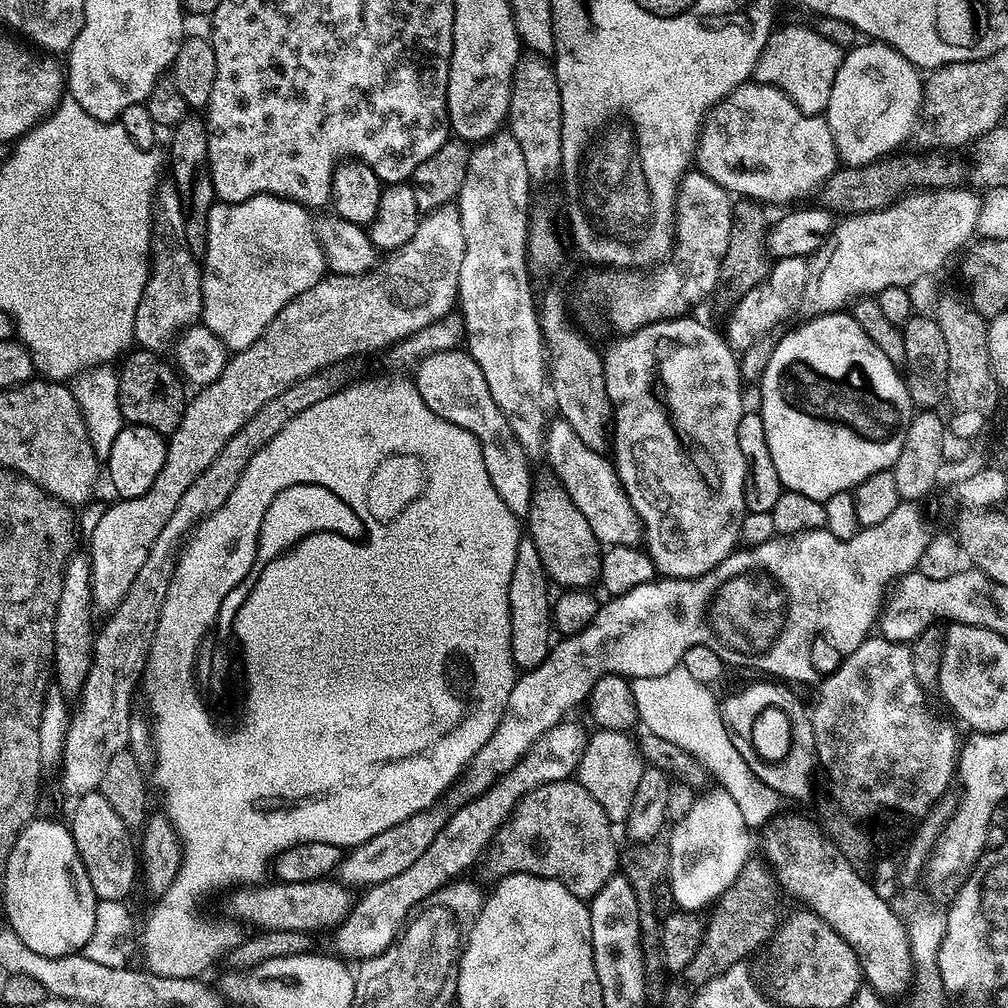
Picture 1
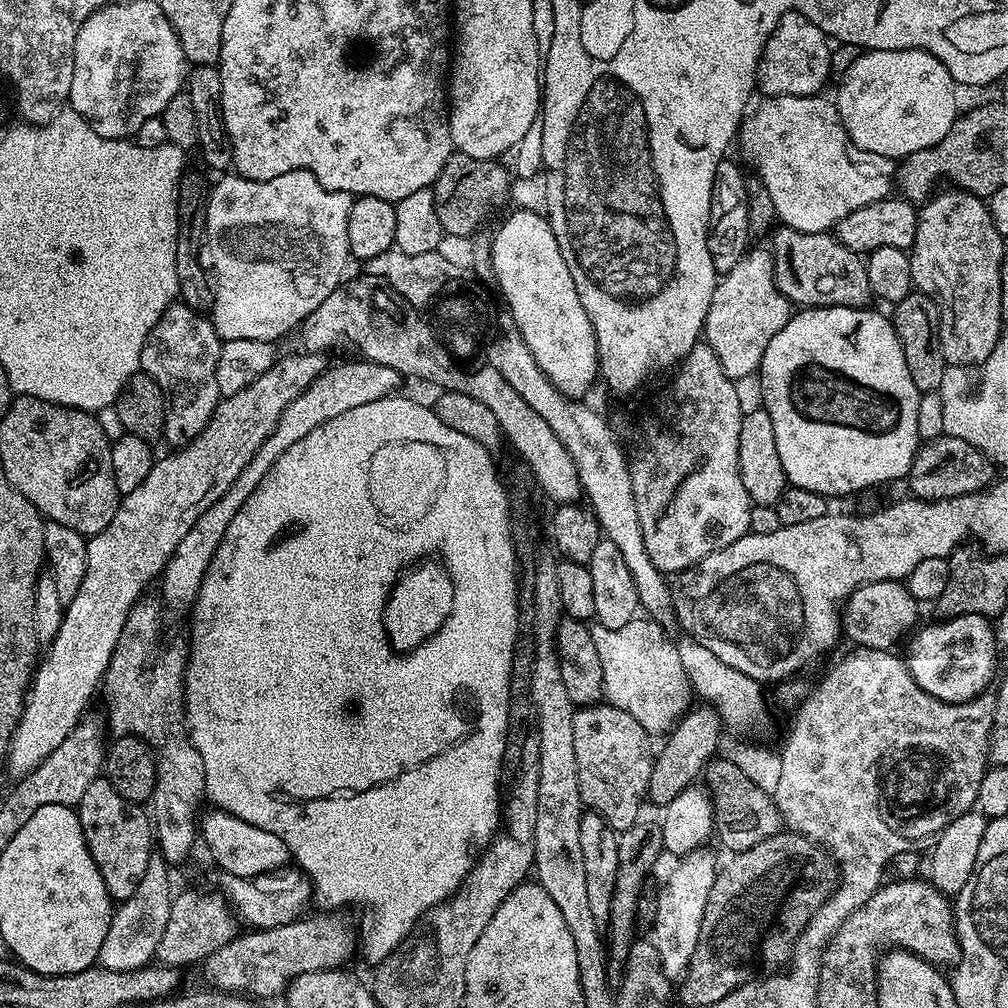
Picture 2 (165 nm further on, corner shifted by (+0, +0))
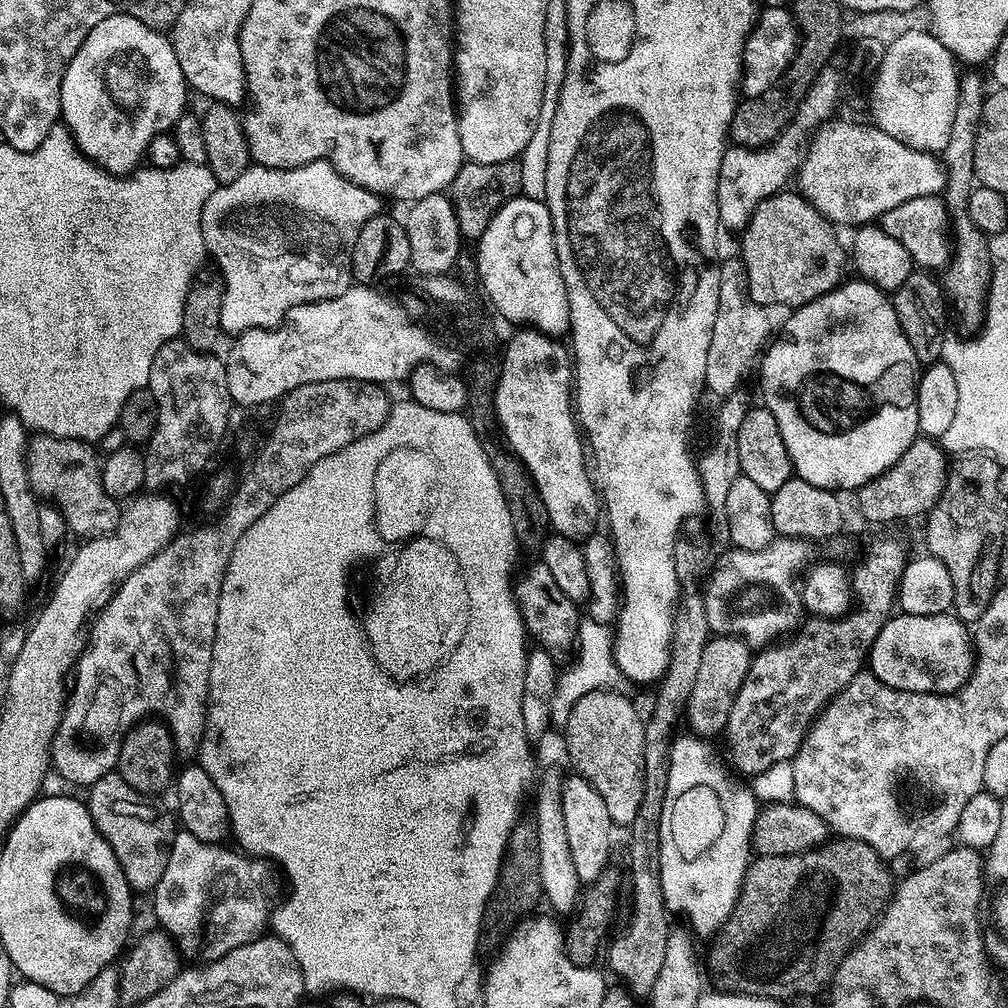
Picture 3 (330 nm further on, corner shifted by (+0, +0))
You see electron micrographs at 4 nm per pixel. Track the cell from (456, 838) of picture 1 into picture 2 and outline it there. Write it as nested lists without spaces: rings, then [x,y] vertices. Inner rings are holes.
[[[320,914],[313,920],[301,918],[290,922],[286,926],[277,928],[266,928],[263,930],[248,930],[243,934],[237,934],[233,940],[226,946],[214,950],[208,959],[203,961],[202,969],[208,975],[208,980],[213,989],[222,992],[234,992],[237,994],[247,994],[252,998],[261,998],[260,996],[276,996],[287,989],[289,982],[298,976],[307,972],[321,972],[327,968],[340,968],[352,956],[352,951],[357,951],[358,944],[352,941],[350,933],[344,929],[343,915],[340,914]]]

